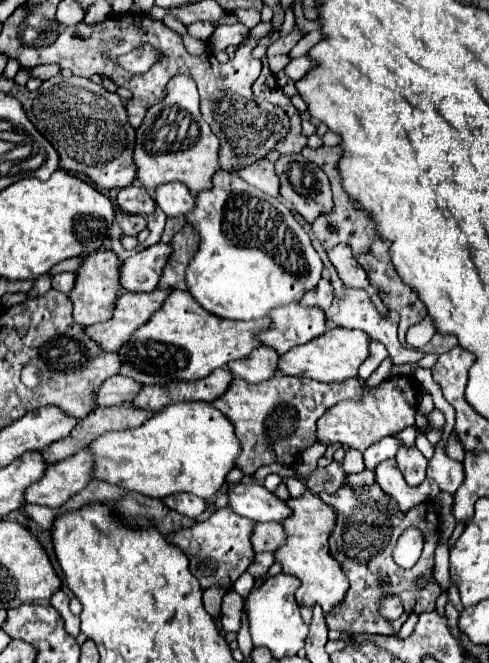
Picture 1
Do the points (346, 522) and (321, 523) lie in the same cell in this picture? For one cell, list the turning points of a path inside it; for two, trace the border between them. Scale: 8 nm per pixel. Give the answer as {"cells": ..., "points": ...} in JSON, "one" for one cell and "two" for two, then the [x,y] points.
{"cells":"two","points":[[319,496],[325,504],[329,504],[330,507],[334,508],[335,513],[334,530],[329,538],[330,551]]}

